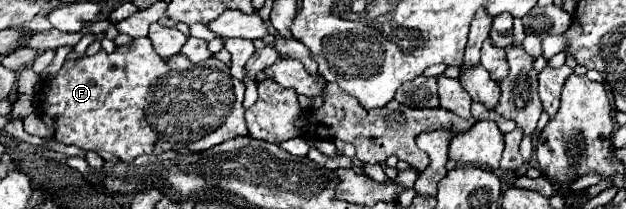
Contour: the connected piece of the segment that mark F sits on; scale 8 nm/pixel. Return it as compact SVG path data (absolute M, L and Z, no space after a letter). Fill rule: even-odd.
M138 37L134 39L132 43L128 45L122 45L122 47L116 47L114 53L106 53L106 51L98 51L96 55L92 57L82 57L82 59L74 59L74 61L64 61L62 69L58 71L58 75L54 79L48 79L44 81L42 85L42 97L40 97L40 111L46 113L48 117L54 117L54 139L58 143L64 143L64 145L78 145L82 149L88 149L88 151L110 151L114 153L116 157L120 157L122 161L134 161L138 155L144 155L144 153L164 153L164 151L170 151L170 149L192 149L192 151L206 151L222 141L228 141L228 139L234 139L234 137L240 137L240 135L246 135L246 121L244 121L244 107L242 107L242 99L244 99L244 83L240 79L234 79L232 81L232 75L230 75L230 67L222 61L218 61L216 57L210 57L208 61L202 61L202 63L192 63L188 61L184 55L174 55L170 57L168 61L158 57L156 51L152 49L152 43L148 37Z

